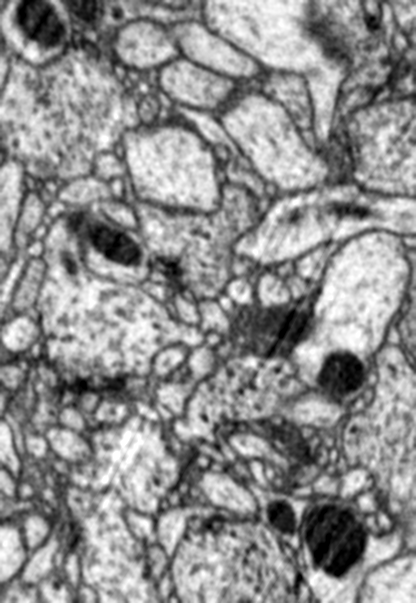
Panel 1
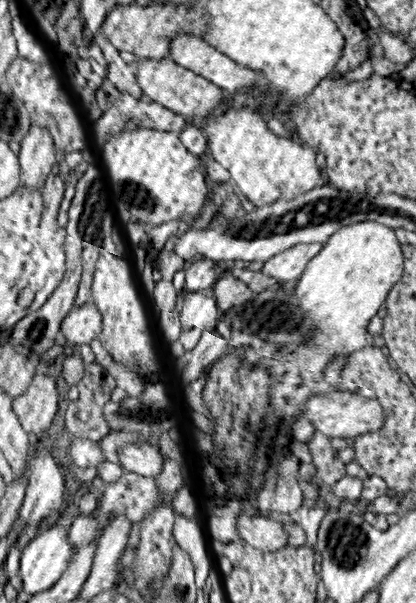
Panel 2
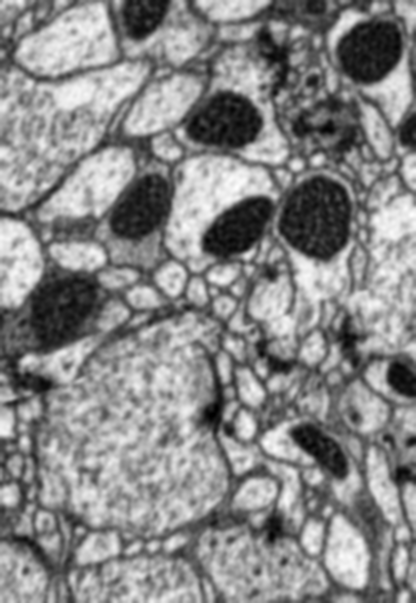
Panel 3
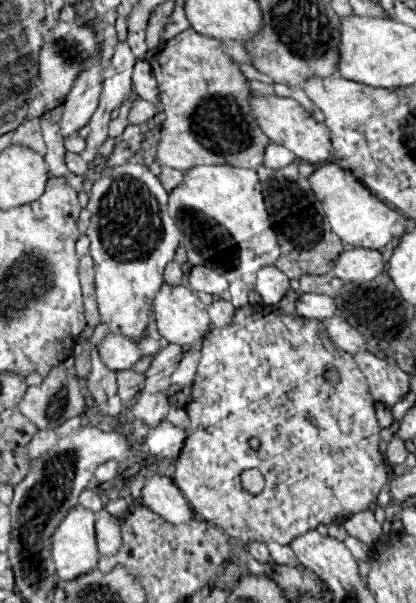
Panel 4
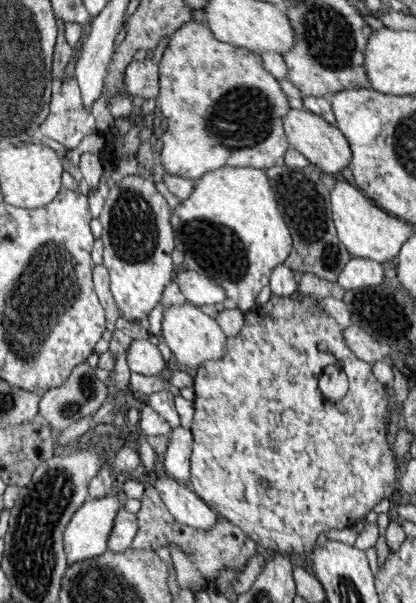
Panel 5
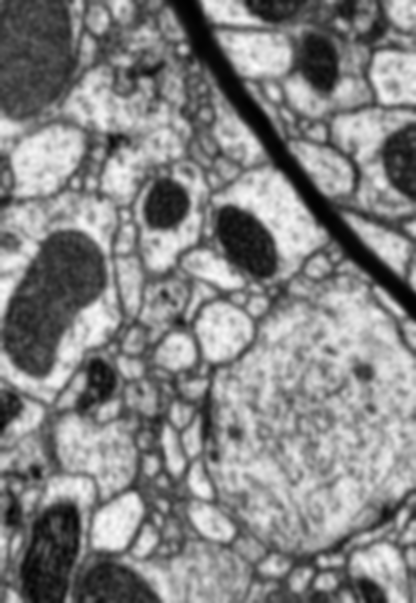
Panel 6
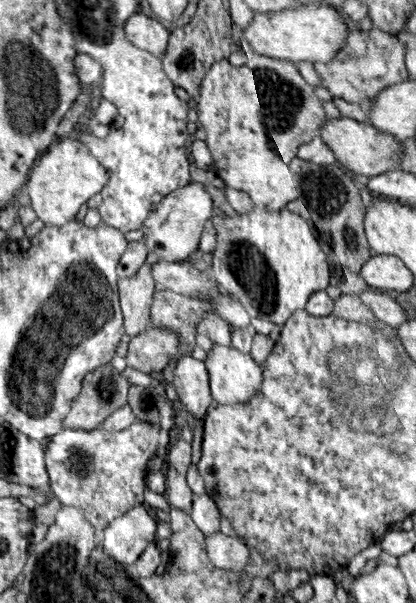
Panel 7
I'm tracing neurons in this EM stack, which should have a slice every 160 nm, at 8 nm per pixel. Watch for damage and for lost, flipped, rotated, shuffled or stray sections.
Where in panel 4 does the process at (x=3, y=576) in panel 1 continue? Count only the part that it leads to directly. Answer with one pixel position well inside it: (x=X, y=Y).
(x=74, y=549)

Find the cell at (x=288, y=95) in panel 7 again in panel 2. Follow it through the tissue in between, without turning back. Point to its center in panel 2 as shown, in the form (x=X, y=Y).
(x=131, y=113)

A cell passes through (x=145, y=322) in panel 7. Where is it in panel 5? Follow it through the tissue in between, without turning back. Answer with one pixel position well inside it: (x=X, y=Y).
(x=101, y=275)

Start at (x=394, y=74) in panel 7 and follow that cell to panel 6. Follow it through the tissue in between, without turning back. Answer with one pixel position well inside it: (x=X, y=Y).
(x=330, y=79)

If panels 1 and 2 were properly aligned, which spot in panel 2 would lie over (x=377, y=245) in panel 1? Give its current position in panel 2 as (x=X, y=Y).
(x=352, y=238)

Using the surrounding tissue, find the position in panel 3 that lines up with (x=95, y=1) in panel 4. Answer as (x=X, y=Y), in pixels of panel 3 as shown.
(x=338, y=2)

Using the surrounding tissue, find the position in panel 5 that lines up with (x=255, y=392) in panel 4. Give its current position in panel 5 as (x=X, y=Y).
(x=256, y=401)

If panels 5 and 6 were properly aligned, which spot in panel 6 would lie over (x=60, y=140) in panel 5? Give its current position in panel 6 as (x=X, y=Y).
(x=72, y=123)

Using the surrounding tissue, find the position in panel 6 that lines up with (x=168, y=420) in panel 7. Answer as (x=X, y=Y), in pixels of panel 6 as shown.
(x=174, y=401)

